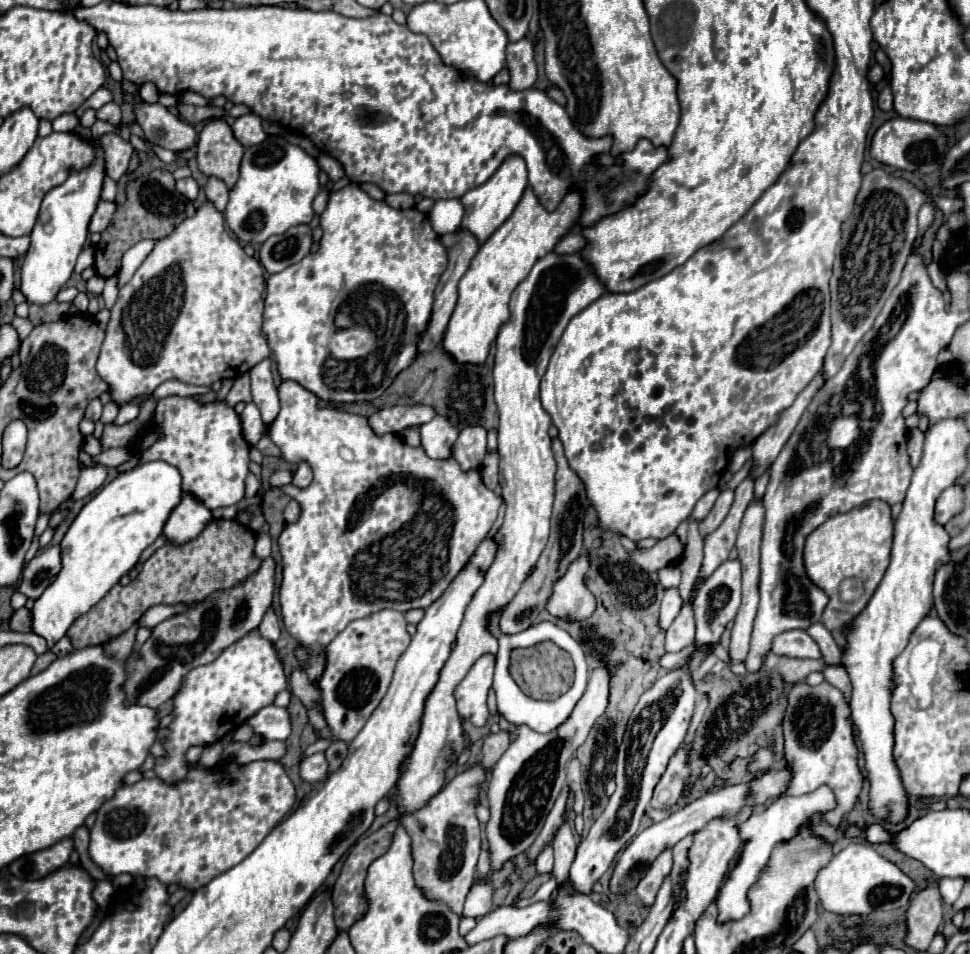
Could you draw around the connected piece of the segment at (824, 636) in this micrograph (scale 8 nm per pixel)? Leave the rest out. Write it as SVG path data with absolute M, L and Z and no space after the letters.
M812 623L806 633L818 643L820 653L826 661L826 665L842 665L842 651L838 649L836 641L832 639L832 635L828 633L828 629L824 629L822 623Z

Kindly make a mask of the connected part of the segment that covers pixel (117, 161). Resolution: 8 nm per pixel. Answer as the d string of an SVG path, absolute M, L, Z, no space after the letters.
M112 133L102 135L100 141L102 141L104 153L106 153L106 175L112 177L114 181L118 181L128 169L132 145L126 143L120 135L112 135Z

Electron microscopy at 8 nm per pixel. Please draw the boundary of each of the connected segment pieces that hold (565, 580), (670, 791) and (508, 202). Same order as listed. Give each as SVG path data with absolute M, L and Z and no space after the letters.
M580 555L572 569L554 585L552 597L548 601L548 611L556 617L566 619L584 619L592 615L594 597L584 587L584 573L588 569L588 559Z
M680 747L672 755L664 775L660 777L660 781L654 789L654 797L650 801L650 807L654 807L654 809L674 807L682 795L682 789L684 789L688 775L690 775L690 755L684 747Z
M518 155L508 157L508 159L500 165L500 169L498 169L484 185L468 191L468 193L460 199L462 205L464 205L464 217L462 217L462 223L460 223L460 227L458 227L456 233L468 231L468 233L472 233L472 235L478 239L478 243L482 245L482 243L512 215L516 203L520 201L520 197L522 197L522 193L524 193L524 189L526 189L526 185L528 185L528 169L526 169L524 159L518 157Z

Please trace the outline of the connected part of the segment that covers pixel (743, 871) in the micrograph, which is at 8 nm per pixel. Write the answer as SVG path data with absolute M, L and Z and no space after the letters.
M822 785L812 793L806 795L784 795L778 801L774 801L772 805L768 805L766 809L754 811L744 823L738 825L738 835L742 841L742 851L738 855L738 861L734 863L734 867L730 869L726 881L720 885L718 895L716 895L716 907L718 907L718 923L728 923L728 921L738 921L744 915L750 913L750 901L748 901L748 891L750 887L760 879L764 867L770 861L772 849L778 843L786 843L790 839L794 839L802 827L810 825L810 819L814 815L824 815L828 811L832 811L836 807L836 797L832 793L830 787Z

